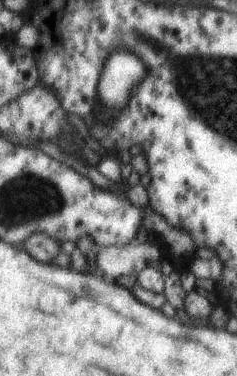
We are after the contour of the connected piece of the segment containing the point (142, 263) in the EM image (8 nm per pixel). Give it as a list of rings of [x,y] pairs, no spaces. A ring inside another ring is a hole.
[[[135,238],[123,246],[102,248],[97,256],[98,268],[114,279],[124,275],[137,277],[150,261],[161,261],[162,252],[160,246],[141,243]]]

